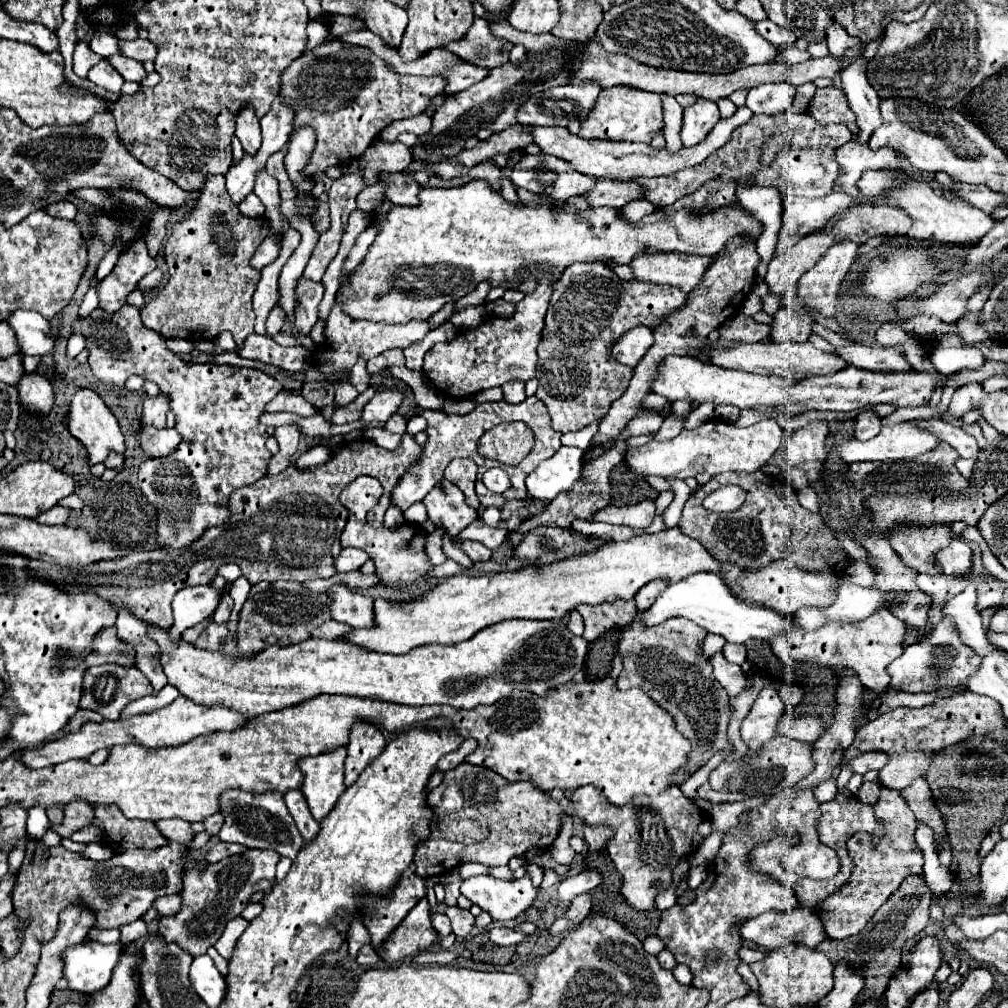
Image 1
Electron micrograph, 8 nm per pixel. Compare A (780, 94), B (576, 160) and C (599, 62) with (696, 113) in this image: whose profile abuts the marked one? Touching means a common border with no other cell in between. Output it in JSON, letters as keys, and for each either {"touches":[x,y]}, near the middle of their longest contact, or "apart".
{"A":"apart","B":{"touches":[705,138]},"C":{"touches":[707,99]}}

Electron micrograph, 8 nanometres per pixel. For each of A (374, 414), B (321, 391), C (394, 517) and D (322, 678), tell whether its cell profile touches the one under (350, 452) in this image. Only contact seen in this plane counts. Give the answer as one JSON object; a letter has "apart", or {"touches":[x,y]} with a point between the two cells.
{"A":"apart","B":"apart","C":{"touches":[384,514]},"D":{"touches":[157,627]}}

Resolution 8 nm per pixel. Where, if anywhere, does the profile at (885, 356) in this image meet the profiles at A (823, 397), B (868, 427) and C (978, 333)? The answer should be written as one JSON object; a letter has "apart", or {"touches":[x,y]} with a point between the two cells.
{"A":{"touches":[878,370]},"B":"apart","C":"apart"}

